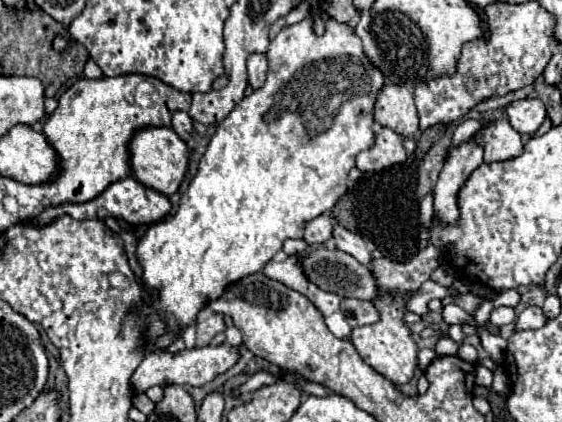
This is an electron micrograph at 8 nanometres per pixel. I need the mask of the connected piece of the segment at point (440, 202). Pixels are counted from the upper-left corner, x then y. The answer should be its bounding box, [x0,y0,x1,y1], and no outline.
[435,138,483,224]

